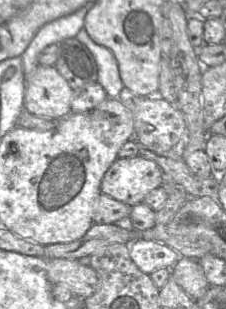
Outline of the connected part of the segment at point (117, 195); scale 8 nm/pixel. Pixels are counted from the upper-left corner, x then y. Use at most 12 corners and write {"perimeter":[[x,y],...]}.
{"perimeter":[[117,158],[100,191],[133,207],[161,186],[155,162]]}

